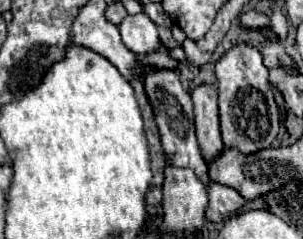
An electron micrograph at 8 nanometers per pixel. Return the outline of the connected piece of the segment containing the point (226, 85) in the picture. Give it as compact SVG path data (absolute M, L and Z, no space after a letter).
M237 44L215 66L217 90L219 90L219 116L221 116L221 136L227 148L237 148L243 154L253 154L257 150L269 148L279 132L279 110L273 100L269 70L261 62L257 48L247 44Z

